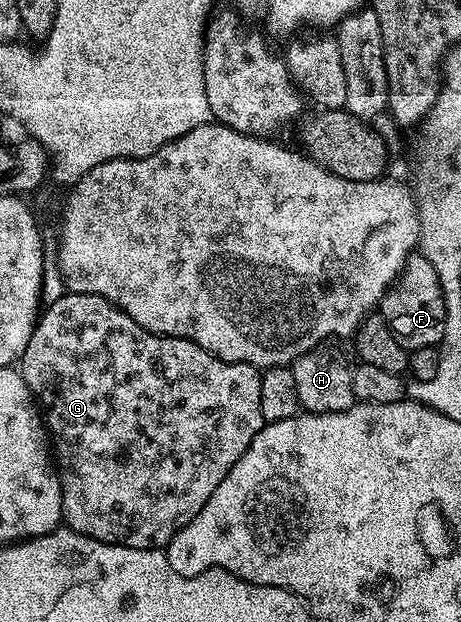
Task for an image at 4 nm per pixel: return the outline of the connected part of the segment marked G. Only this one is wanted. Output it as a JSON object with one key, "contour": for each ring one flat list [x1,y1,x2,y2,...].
{"contour":[[67,293,59,297,55,303,49,304,41,312,34,325,34,332,24,349,20,360,20,370,28,385,30,394,40,404,45,426,52,436,52,455,56,460,56,474,62,482,62,517,65,526,71,531,92,537,101,543,115,543,121,547,152,550,169,548,172,537,204,505,208,505,208,497,216,493,216,485,228,477,228,469,240,461,240,457,252,445,252,437,260,433,264,425,260,413,260,381,262,371,247,363,229,363,210,355,200,345,187,339,174,339,170,335,157,335,132,321,128,313,124,313,115,303,109,303,99,295,76,295]]}

